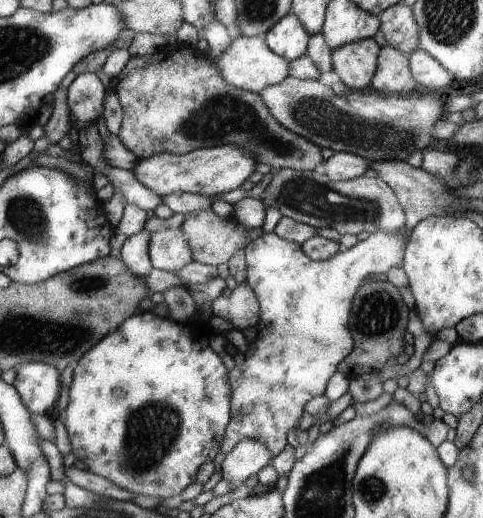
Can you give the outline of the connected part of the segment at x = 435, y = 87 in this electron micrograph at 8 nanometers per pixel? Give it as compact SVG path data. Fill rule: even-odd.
M417 49L408 54L409 65L413 77L426 92L439 92L440 89L450 85L453 77L441 62L431 57L423 49Z

